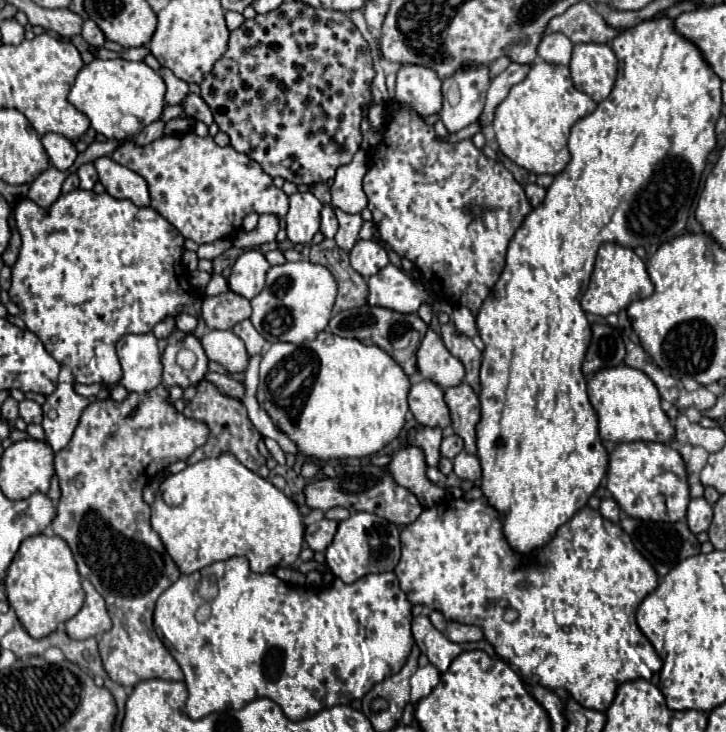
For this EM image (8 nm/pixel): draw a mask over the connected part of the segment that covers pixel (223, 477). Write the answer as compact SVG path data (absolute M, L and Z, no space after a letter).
M231 453L187 465L181 473L169 475L159 487L159 499L151 505L151 527L161 537L167 553L181 573L195 573L211 563L243 555L255 573L267 573L281 567L293 567L303 547L303 521L297 505L285 497L271 481L249 471Z

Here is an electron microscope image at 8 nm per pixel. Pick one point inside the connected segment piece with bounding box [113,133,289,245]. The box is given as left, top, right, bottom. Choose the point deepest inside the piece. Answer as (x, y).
(228, 185)

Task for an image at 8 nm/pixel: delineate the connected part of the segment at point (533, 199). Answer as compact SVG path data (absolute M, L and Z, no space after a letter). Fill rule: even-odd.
M531 183L531 185L525 185L525 193L527 193L527 199L529 199L529 203L533 205L533 207L537 207L537 205L541 205L541 201L545 199L545 189L543 187L539 187L537 183Z

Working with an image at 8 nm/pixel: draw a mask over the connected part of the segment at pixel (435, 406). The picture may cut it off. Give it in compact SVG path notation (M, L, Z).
M421 381L411 385L409 409L413 411L415 419L425 427L445 429L451 425L451 413L445 405L445 393L433 381Z

